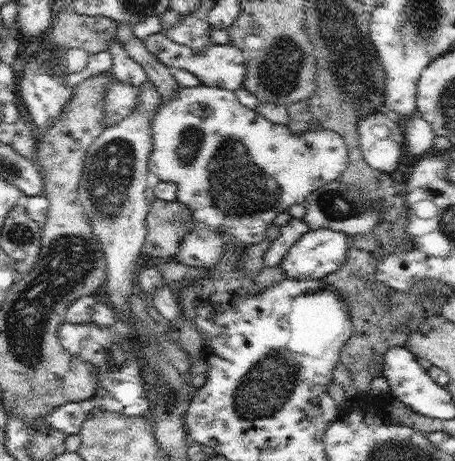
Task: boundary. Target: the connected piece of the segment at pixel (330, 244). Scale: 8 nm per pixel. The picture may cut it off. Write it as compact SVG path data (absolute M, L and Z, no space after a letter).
M330 228L310 230L296 241L280 263L285 278L324 278L336 272L346 259L350 234Z

